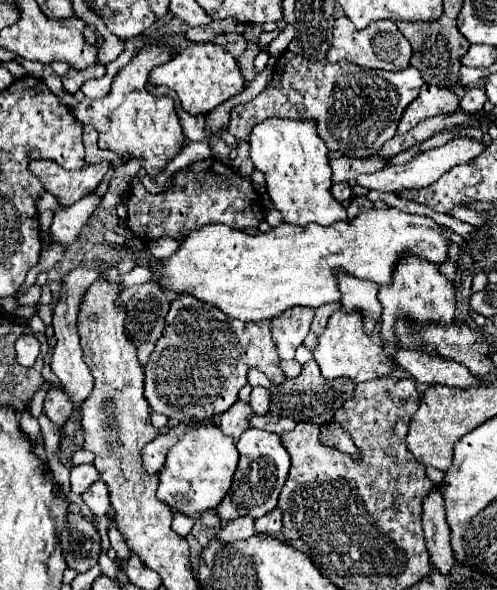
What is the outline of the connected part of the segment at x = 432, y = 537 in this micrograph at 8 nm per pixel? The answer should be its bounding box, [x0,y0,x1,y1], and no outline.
[422,486,454,574]

